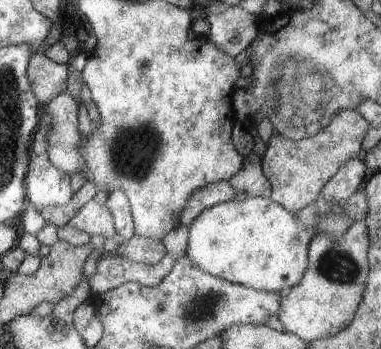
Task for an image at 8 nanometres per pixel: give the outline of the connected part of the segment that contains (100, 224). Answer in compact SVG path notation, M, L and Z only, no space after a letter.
M90 200L86 206L82 206L82 208L68 220L66 226L74 228L74 230L80 230L80 232L88 232L90 236L98 234L98 236L102 236L104 240L116 236L114 218L112 218L110 208L108 208L106 204L98 204L98 202L94 202L94 200Z

